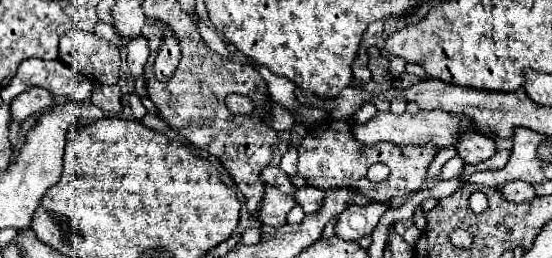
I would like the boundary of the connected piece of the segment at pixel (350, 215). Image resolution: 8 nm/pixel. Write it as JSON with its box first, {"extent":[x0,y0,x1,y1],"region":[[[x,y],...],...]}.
{"extent":[334,203,388,241],"region":[[[388,203],[350,205],[346,211],[338,215],[338,221],[334,225],[336,237],[344,241],[358,241],[364,235],[370,235],[388,207]]]}

